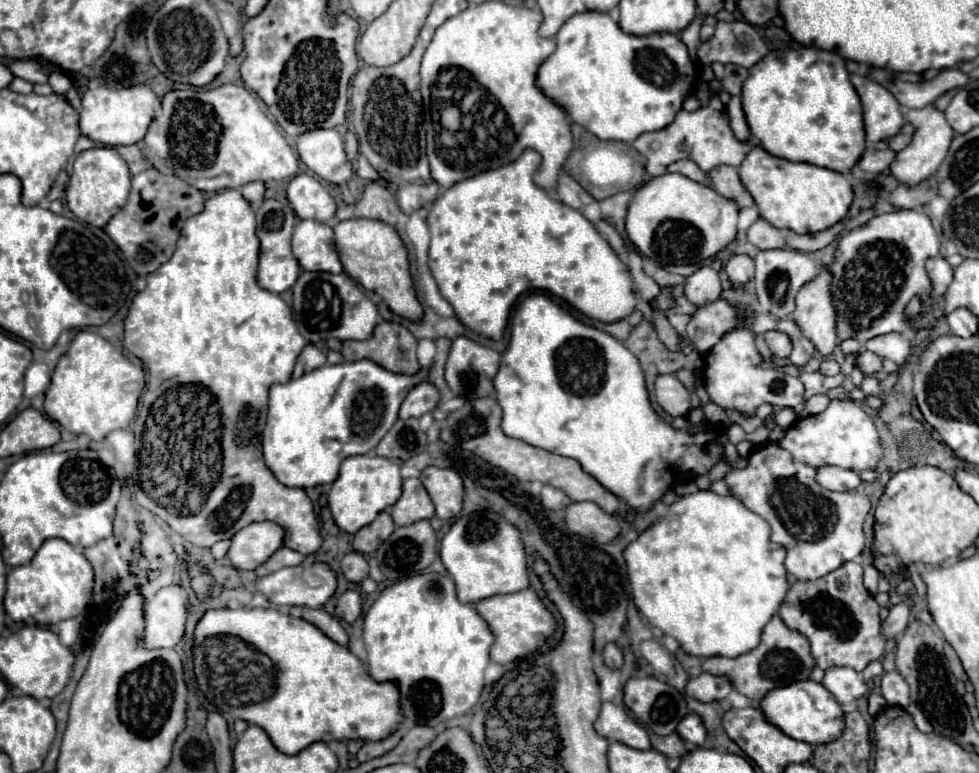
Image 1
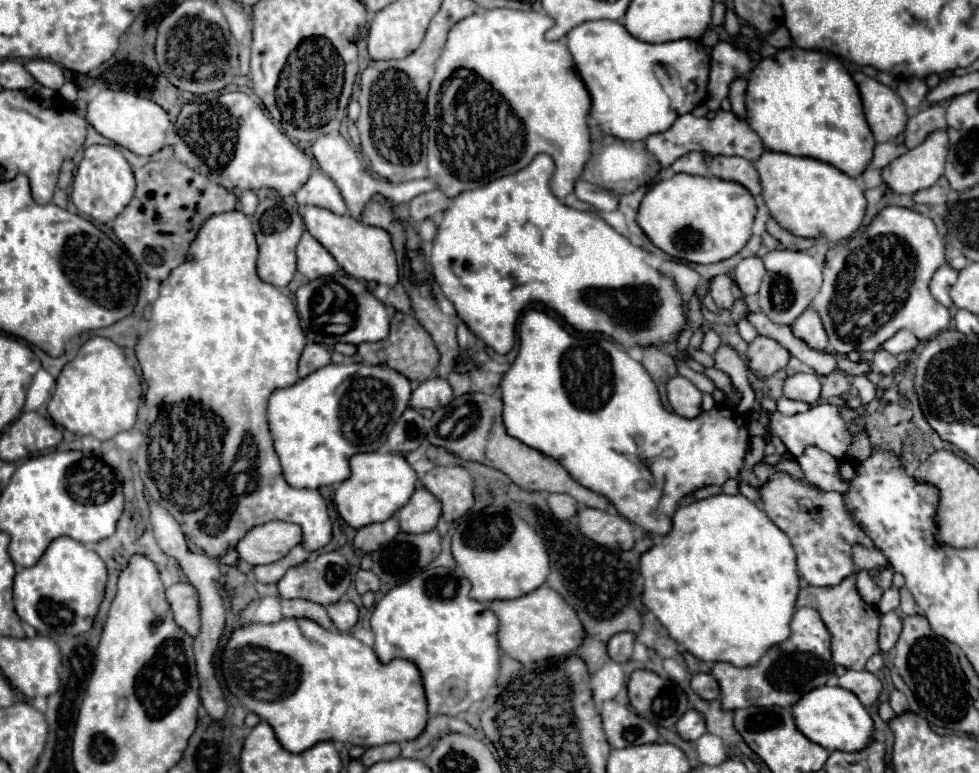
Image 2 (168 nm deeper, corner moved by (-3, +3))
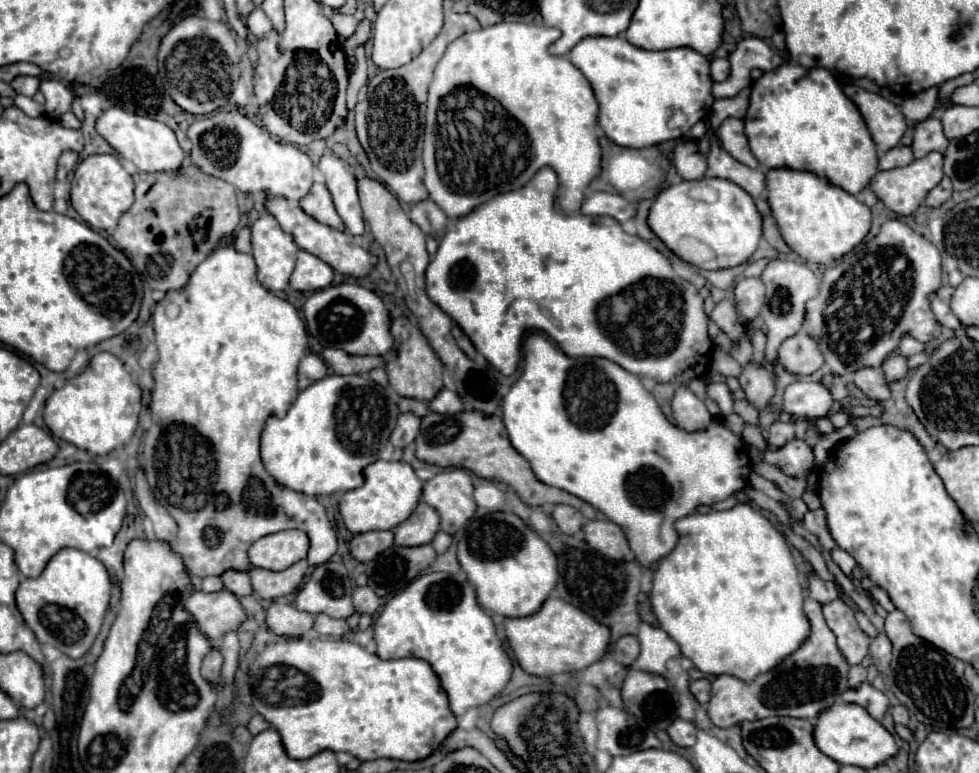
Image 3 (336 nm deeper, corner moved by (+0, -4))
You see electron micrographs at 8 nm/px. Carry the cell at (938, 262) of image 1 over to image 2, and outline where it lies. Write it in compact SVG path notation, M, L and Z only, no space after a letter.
M943 264L943 266L933 274L931 284L929 284L929 290L931 290L931 294L933 294L933 298L935 298L937 302L941 302L943 306L951 308L953 302L951 302L951 298L949 298L949 290L951 290L951 286L953 286L955 282L957 282L957 270L953 270L951 266Z

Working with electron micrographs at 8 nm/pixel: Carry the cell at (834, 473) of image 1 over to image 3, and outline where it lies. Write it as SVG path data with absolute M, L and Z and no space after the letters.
M794 439L792 443L786 443L784 447L780 447L774 453L766 451L764 461L778 465L786 475L808 477L808 473L814 467L814 453L804 441Z

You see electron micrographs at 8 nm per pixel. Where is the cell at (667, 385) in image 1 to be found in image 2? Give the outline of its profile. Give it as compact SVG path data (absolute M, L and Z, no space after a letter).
M675 376L667 384L667 396L675 414L683 418L695 418L701 414L701 392L683 376Z

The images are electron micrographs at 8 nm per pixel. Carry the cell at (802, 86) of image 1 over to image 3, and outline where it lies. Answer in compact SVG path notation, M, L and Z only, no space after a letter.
M784 63L774 71L766 71L758 81L752 83L750 105L744 123L750 149L764 169L790 167L812 171L852 195L862 191L872 179L872 175L878 171L876 145L868 135L866 123L858 107L844 95L834 75L824 67L808 69L798 63Z

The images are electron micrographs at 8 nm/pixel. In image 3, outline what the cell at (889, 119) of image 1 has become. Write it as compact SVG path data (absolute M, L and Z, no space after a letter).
M862 87L856 89L852 101L860 109L860 113L868 125L868 131L870 131L872 139L876 141L878 151L884 153L884 151L896 147L906 131L906 119L900 113L900 109L892 101L884 99L882 95L870 93Z

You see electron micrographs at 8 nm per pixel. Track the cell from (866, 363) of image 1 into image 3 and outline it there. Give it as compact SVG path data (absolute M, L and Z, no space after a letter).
M894 353L894 355L890 355L884 363L882 363L882 373L884 373L884 379L888 381L888 383L892 383L892 381L898 381L898 379L902 379L906 373L908 373L908 365L906 365L906 357L902 357L902 355L898 355L898 353Z

